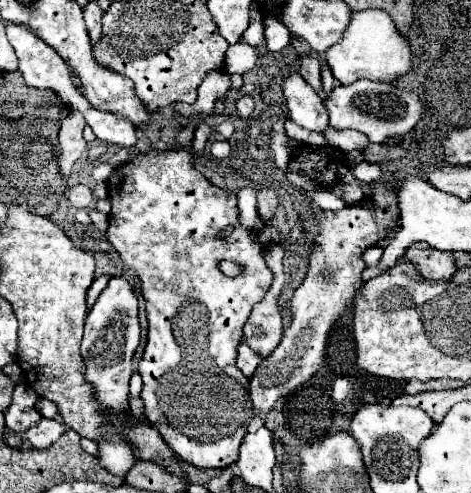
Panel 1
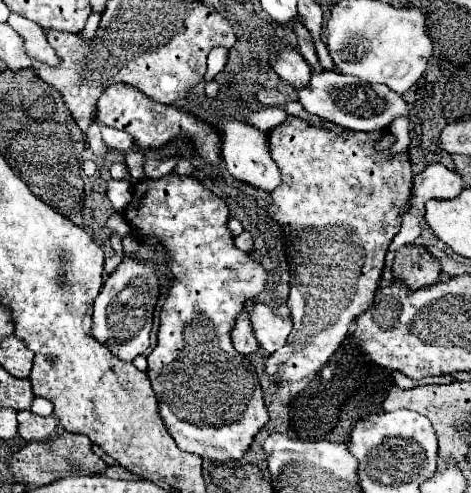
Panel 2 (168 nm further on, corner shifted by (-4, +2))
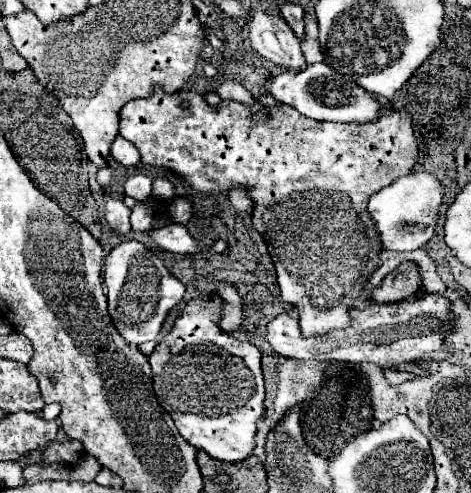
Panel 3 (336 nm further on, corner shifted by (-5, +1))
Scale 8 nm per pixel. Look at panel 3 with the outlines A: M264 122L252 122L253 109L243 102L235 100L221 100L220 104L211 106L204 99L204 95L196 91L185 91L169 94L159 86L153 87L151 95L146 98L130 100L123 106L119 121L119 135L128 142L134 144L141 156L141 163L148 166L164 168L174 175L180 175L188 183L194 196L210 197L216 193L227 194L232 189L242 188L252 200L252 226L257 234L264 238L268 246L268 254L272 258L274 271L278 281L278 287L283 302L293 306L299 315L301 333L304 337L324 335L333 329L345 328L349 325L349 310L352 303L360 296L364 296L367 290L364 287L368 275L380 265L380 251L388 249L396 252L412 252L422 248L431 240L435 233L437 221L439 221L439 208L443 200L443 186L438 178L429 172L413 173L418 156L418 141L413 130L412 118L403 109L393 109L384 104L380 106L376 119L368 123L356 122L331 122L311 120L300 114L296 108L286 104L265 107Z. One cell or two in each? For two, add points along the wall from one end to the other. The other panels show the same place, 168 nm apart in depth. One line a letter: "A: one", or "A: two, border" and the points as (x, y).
A: two, border (412, 173), (398, 177), (379, 189), (366, 204), (366, 211), (383, 248)

